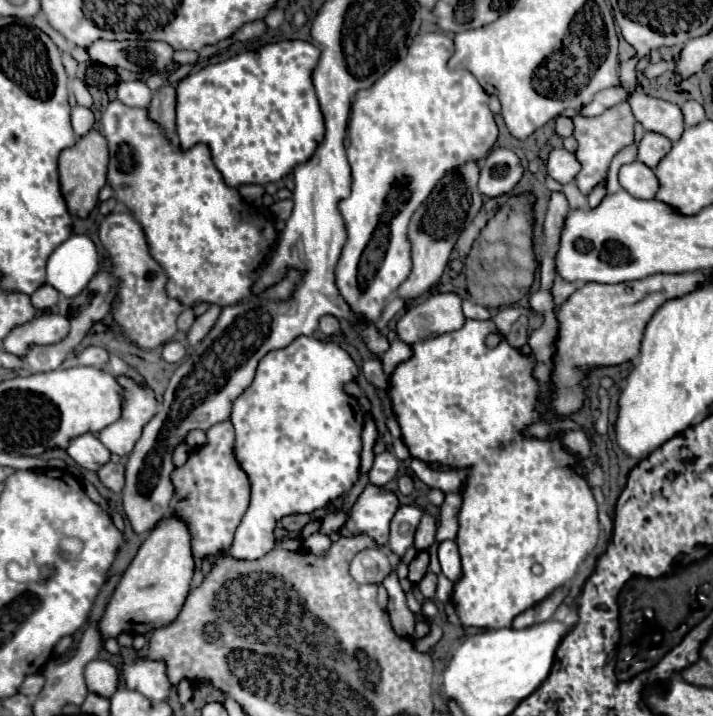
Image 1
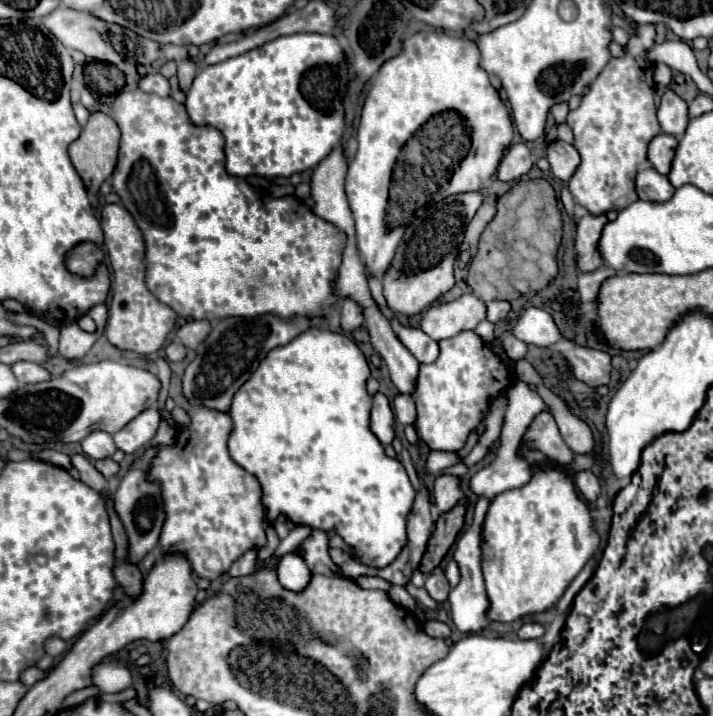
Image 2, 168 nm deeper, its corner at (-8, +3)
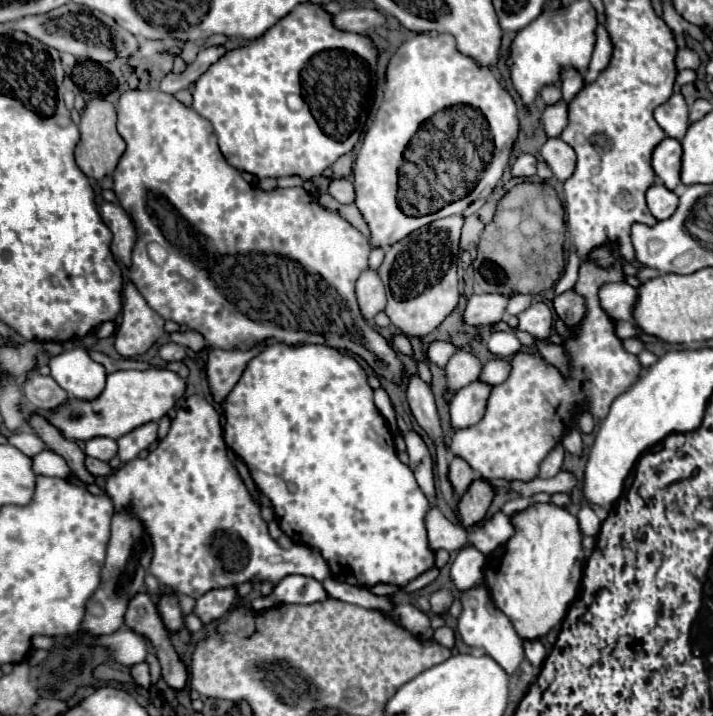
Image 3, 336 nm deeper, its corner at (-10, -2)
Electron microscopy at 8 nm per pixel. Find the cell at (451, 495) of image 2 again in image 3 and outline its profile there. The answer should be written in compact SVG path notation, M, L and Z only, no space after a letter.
M452 457L452 461L450 461L450 483L458 495L462 495L470 487L474 477L476 477L474 469L464 459Z

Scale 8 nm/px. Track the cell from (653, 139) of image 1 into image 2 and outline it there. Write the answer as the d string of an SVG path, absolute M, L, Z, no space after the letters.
M658 134L648 144L648 160L660 174L668 174L676 146L678 142L670 134Z

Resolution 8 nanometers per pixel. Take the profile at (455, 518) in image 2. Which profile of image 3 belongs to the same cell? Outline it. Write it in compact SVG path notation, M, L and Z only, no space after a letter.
M486 479L472 481L468 491L456 503L460 523L464 527L480 523L486 517L492 499L494 499L494 487L490 485L490 481L486 481Z

